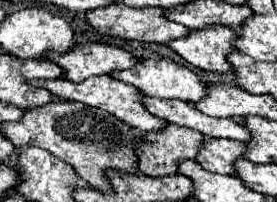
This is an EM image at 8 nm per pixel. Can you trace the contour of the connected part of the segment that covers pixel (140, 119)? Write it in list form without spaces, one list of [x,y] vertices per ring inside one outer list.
[[[109,75],[89,77],[83,83],[69,83],[67,79],[31,79],[29,85],[37,87],[37,89],[47,89],[57,99],[79,101],[79,103],[85,103],[89,107],[97,107],[101,111],[107,111],[109,115],[117,117],[119,121],[129,123],[131,127],[137,127],[145,133],[147,131],[159,131],[161,127],[165,127],[163,119],[153,119],[153,115],[149,115],[149,111],[145,111],[145,107],[141,107],[141,103],[137,103],[137,95],[141,95],[141,91],[137,91],[135,87],[129,87],[127,83],[121,83]]]

